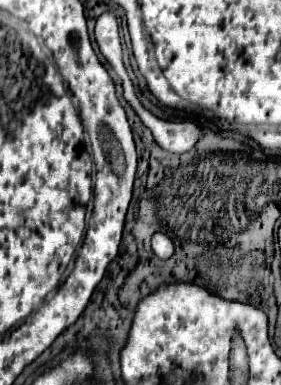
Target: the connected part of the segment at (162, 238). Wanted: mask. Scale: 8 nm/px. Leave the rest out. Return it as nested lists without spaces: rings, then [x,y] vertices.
[[[156,232],[156,234],[152,236],[152,250],[154,250],[154,254],[156,254],[158,258],[162,258],[162,260],[166,260],[166,258],[170,258],[170,256],[174,254],[172,240],[170,240],[166,234],[162,234],[162,232]]]

